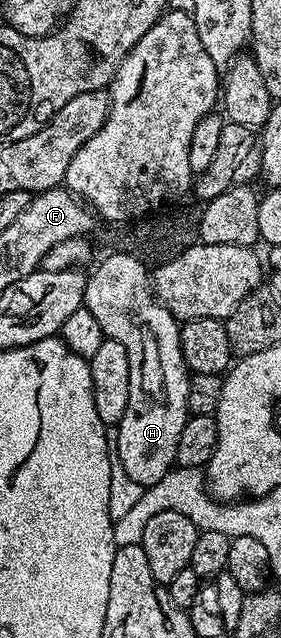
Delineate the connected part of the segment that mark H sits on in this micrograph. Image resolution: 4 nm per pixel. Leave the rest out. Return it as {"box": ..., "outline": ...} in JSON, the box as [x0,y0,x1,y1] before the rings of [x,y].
{"box":[84,253,190,487],"outline":[[[109,253],[109,258],[97,261],[87,275],[84,304],[98,319],[105,338],[118,340],[130,356],[130,400],[126,404],[126,416],[122,416],[118,430],[118,444],[114,451],[115,461],[125,470],[126,476],[142,487],[153,486],[176,466],[178,436],[186,428],[188,412],[188,383],[190,371],[184,363],[180,343],[181,323],[166,309],[154,293],[154,282],[145,263],[134,256]]]}

